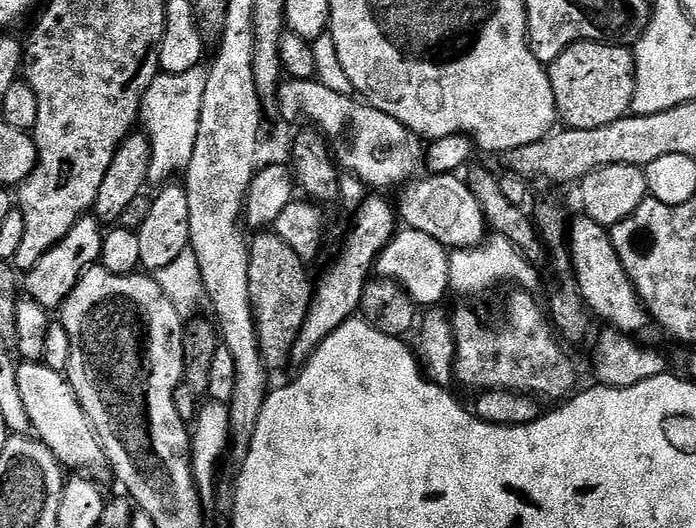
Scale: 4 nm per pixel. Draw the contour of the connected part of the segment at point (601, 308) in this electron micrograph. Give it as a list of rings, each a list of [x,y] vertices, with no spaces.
[[[580,214],[576,221],[573,219],[570,224],[570,255],[580,293],[587,301],[593,317],[600,319],[601,316],[609,329],[621,334],[637,334],[650,324],[648,309],[630,282],[605,225],[594,222],[587,214]]]

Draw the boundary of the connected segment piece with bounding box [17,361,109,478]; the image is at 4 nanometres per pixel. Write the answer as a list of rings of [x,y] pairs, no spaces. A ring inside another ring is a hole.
[[[25,361],[17,367],[17,380],[31,429],[37,439],[54,453],[61,465],[70,470],[72,468],[71,471],[83,472],[96,478],[100,477],[102,471],[106,472],[109,467],[104,448],[101,447],[100,440],[86,418],[67,377],[50,370],[42,362]]]

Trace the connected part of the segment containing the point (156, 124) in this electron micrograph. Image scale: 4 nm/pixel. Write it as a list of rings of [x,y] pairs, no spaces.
[[[197,66],[178,76],[159,75],[149,81],[140,115],[143,124],[146,124],[144,130],[149,137],[152,150],[151,164],[148,167],[151,185],[170,179],[175,172],[183,173],[194,158],[194,148],[198,142],[198,124],[202,114],[202,98],[206,94],[208,68]]]

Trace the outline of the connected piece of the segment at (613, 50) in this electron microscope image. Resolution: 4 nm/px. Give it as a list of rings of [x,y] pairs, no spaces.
[[[572,44],[548,68],[556,111],[569,129],[594,130],[629,115],[636,89],[636,62],[627,47],[615,44]]]

